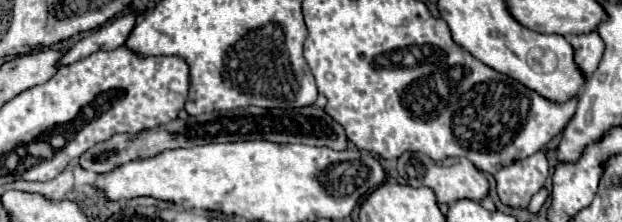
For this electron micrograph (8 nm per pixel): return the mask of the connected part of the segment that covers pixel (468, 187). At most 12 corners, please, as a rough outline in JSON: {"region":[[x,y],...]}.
{"region":[[404,152],[398,174],[438,202],[482,200],[490,184],[466,158]]}

